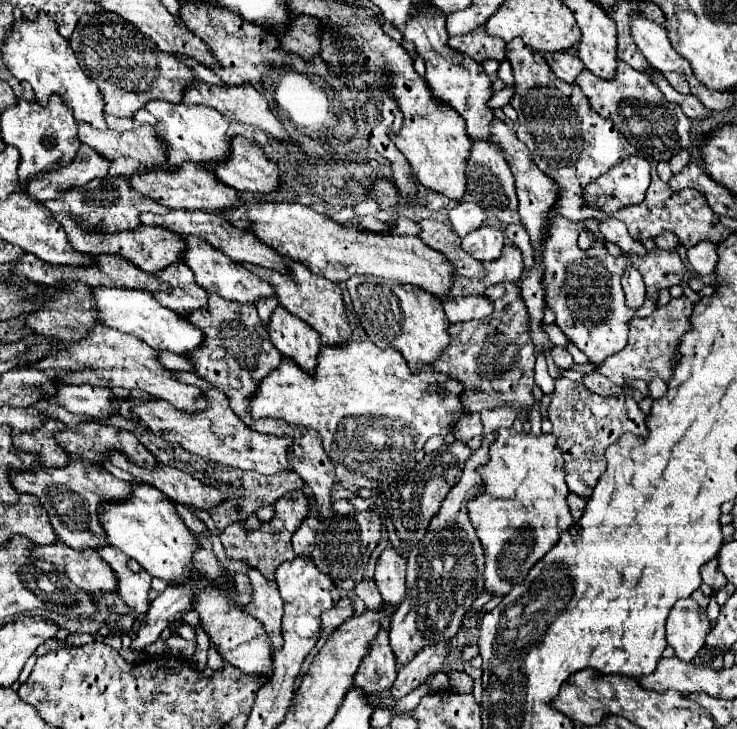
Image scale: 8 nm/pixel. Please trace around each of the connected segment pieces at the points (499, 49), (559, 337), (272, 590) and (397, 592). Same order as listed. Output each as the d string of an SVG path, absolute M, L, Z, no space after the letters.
M485 27L473 29L471 33L467 33L463 37L451 37L449 45L457 53L463 53L479 63L483 63L485 59L495 59L501 63L505 59L505 41L499 41L499 39L487 35Z
M541 323L541 329L547 333L547 337L555 343L555 345L563 345L563 347L567 347L567 337L563 337L563 331L557 327L557 323Z
M249 569L247 577L249 577L249 583L251 583L253 599L243 609L247 609L247 613L251 617L255 617L257 621L263 623L265 633L271 639L271 649L275 651L275 649L283 647L283 635L281 635L283 599L279 597L279 591L277 591L275 581L269 581L259 571Z
M389 545L375 567L375 583L387 605L399 605L405 597L405 567L407 559Z

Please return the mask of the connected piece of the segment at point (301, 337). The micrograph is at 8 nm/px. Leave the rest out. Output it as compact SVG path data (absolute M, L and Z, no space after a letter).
M277 305L271 313L267 331L271 343L283 357L291 357L301 369L313 373L315 359L321 347L319 333L313 327L303 325L299 317L293 317L287 309Z

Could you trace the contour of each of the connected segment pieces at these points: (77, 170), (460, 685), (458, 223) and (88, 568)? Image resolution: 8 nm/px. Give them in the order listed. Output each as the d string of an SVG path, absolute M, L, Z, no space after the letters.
M89 149L89 155L77 153L75 159L61 169L53 169L49 173L39 173L37 177L29 177L25 185L25 195L37 203L45 203L49 199L59 197L63 189L79 187L89 183L91 179L101 179L107 175L109 161Z
M449 671L449 675L453 689L465 689L465 691L473 689L473 679L465 671Z
M459 203L449 211L449 221L455 225L455 233L463 239L467 233L479 229L485 223L485 213L477 203Z
M61 541L51 545L33 545L29 549L35 557L59 567L79 589L87 593L117 591L117 577L111 567L91 549L71 549Z

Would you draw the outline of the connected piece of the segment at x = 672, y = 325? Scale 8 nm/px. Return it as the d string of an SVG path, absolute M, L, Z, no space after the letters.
M683 297L671 299L667 305L657 307L649 317L631 319L627 347L607 357L603 363L595 365L595 369L597 373L609 377L615 385L625 385L631 379L649 381L653 377L661 377L669 381L675 367L675 347L687 329L689 329L689 323L683 321Z

